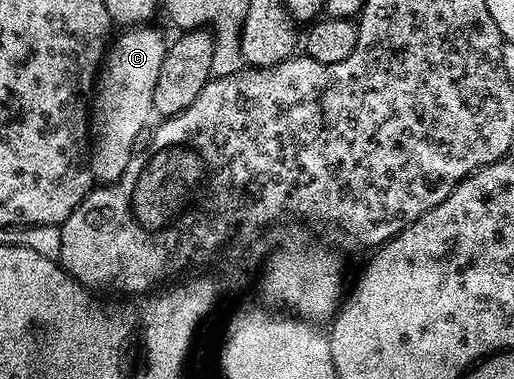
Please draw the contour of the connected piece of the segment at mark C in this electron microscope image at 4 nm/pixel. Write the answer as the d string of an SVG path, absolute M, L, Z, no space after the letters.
M143 23L137 27L126 27L122 33L109 42L104 54L104 60L98 70L96 78L96 92L92 97L90 110L90 175L98 183L116 183L120 175L124 175L124 167L128 167L133 151L133 139L139 132L151 124L150 117L154 113L152 91L156 87L156 75L160 75L160 63L164 63L167 38L162 38L162 33L150 23Z

